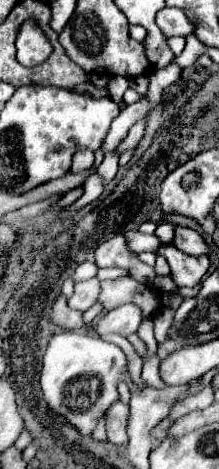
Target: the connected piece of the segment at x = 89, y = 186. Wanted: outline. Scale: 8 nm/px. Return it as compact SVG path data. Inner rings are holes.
M92 174L92 176L84 182L84 194L82 194L82 198L78 198L72 206L66 208L68 214L74 214L76 210L80 210L80 208L84 208L86 204L94 202L94 200L102 194L104 186L106 186L106 180L104 180L102 176L98 176L98 174Z

